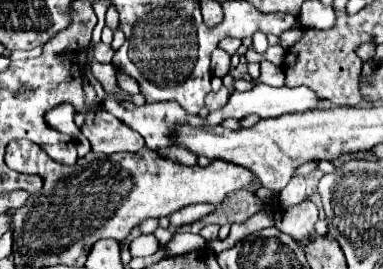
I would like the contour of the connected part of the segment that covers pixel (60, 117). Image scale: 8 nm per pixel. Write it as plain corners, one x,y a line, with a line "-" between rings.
60,104
58,108
52,108
48,110
48,126
62,132
62,134
68,134
72,138
76,138
80,134
80,130
76,128
74,124
74,108
72,104

